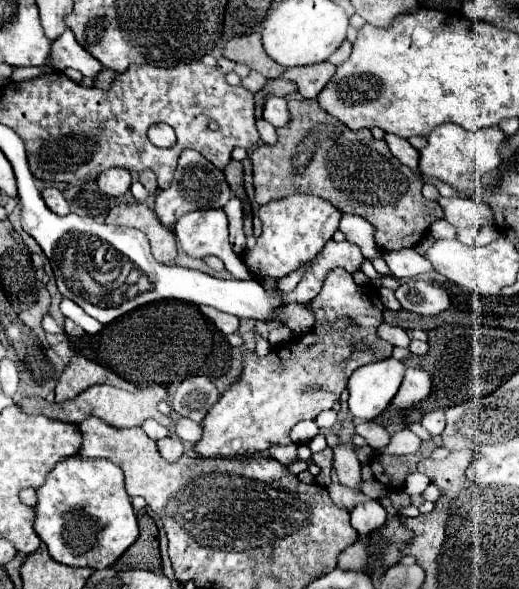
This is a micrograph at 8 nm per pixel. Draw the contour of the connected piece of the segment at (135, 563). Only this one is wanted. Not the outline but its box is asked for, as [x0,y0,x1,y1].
[113,512,161,572]

